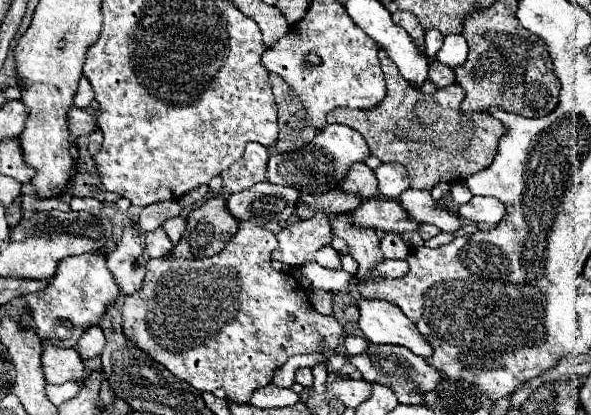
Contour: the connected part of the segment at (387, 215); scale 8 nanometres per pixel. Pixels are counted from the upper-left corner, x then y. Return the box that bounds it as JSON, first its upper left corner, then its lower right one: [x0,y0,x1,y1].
[352,198,420,232]

